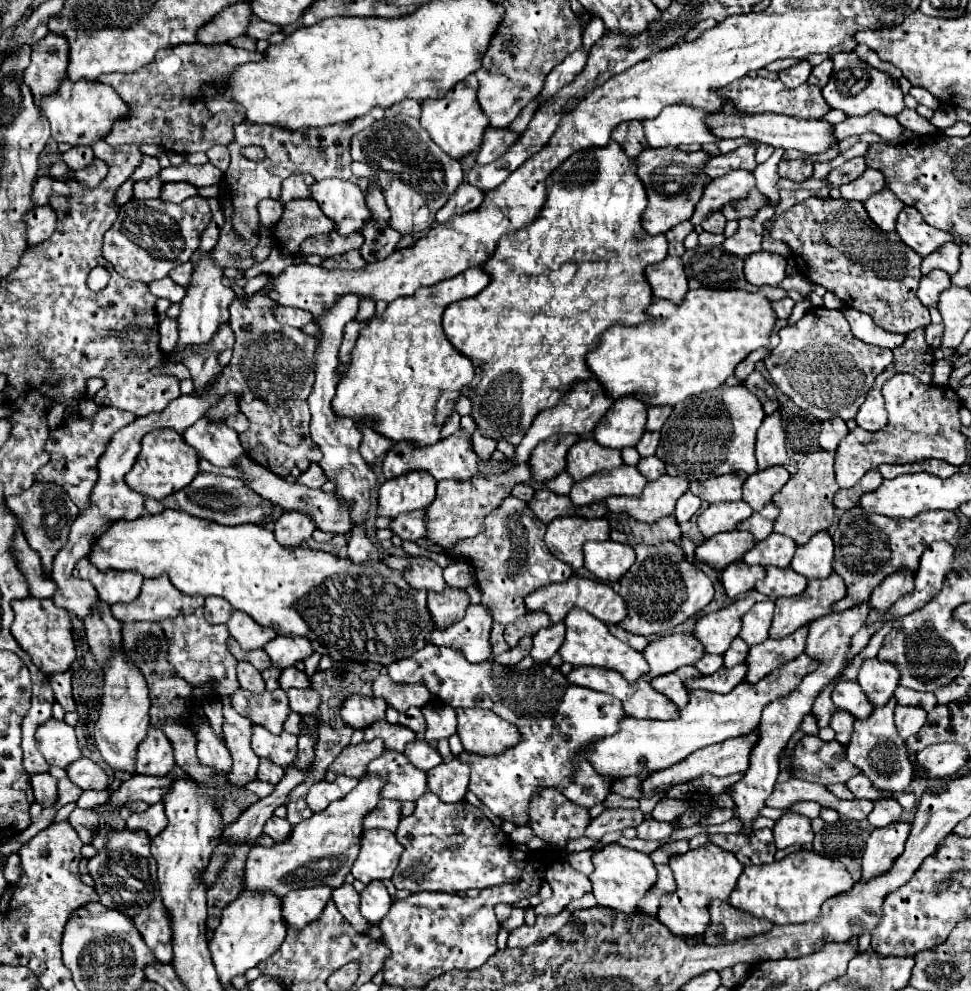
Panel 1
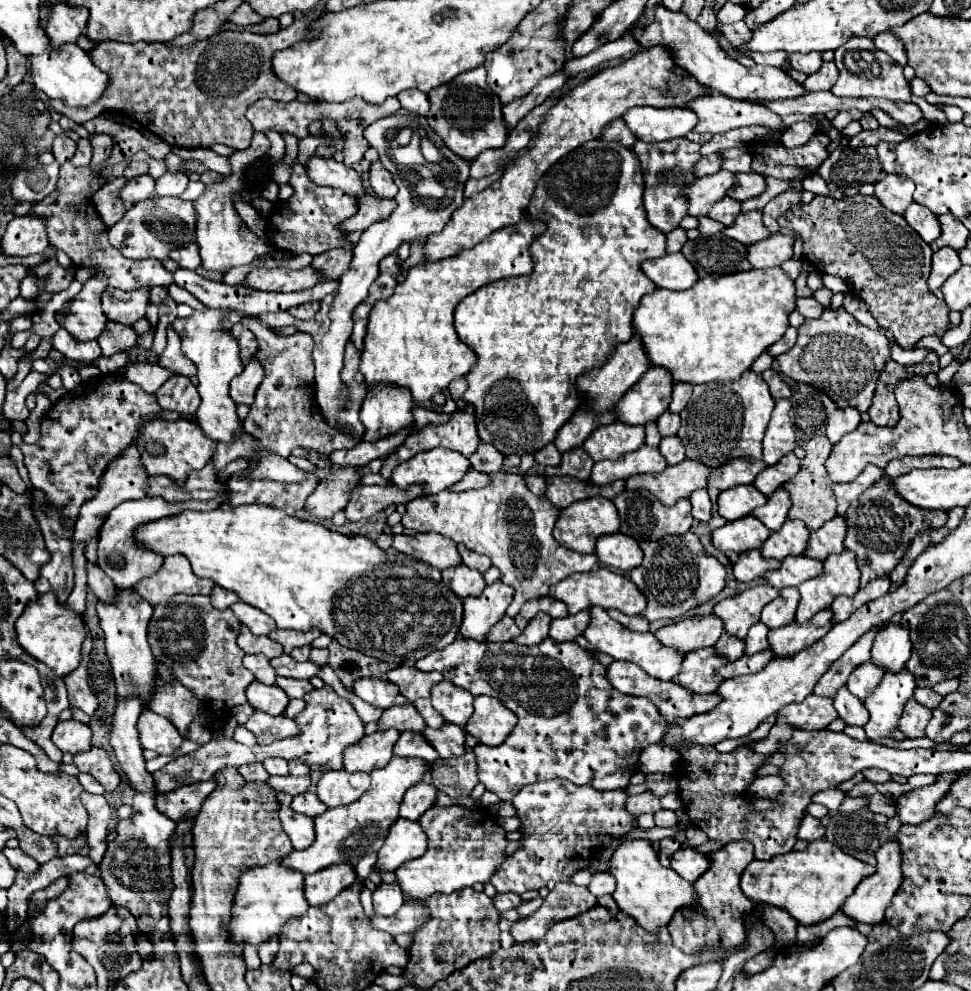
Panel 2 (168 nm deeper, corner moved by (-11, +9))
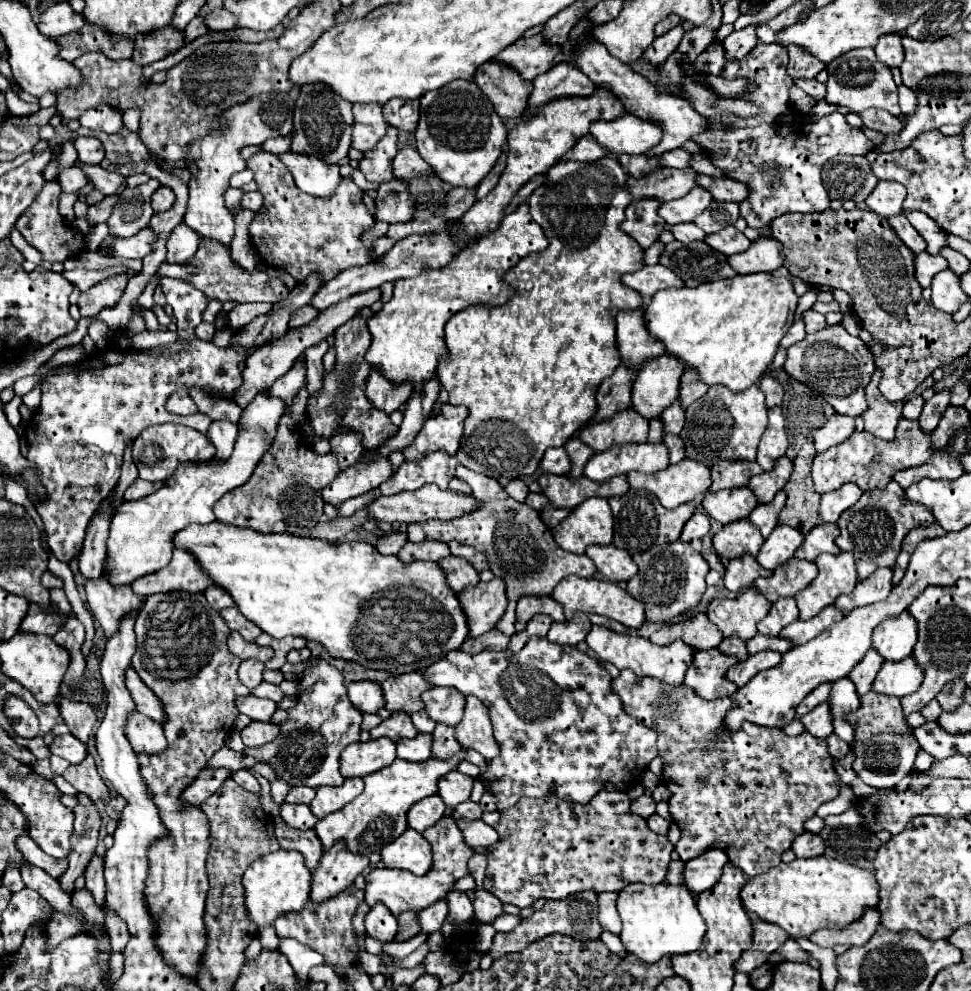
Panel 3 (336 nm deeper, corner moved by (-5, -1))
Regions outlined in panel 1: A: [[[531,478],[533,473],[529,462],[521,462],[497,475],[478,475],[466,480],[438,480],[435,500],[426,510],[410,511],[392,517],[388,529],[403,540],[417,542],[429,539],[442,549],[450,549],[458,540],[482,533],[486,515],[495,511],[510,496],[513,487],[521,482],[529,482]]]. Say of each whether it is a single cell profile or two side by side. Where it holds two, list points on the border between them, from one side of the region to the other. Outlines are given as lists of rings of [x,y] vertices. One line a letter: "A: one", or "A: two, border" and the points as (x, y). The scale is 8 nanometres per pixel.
A: two, border (426, 510), (425, 522), (427, 524), (428, 538)

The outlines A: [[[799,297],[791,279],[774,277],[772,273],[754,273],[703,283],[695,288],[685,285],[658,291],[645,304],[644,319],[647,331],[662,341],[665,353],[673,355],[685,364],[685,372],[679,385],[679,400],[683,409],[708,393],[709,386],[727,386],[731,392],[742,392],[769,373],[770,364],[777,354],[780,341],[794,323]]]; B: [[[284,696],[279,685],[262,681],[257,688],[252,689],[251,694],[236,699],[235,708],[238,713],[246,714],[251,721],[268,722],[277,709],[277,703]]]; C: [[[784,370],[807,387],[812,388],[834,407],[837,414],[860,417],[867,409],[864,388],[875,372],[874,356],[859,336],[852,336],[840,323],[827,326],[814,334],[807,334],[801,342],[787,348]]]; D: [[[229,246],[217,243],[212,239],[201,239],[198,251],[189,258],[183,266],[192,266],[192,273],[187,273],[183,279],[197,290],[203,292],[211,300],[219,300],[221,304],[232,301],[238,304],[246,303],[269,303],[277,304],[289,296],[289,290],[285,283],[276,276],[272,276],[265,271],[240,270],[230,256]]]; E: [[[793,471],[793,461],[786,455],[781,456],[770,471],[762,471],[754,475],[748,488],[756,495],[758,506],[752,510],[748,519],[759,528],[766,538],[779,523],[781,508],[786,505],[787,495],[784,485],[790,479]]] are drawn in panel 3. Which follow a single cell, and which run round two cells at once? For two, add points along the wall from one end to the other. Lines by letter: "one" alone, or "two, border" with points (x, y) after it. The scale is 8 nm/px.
A: two, border (685, 367), (689, 366), (697, 377), (708, 386)
B: two, border (251, 693), (258, 697), (271, 699), (276, 703)
C: one
D: one
E: two, border (782, 489), (770, 501), (759, 503)

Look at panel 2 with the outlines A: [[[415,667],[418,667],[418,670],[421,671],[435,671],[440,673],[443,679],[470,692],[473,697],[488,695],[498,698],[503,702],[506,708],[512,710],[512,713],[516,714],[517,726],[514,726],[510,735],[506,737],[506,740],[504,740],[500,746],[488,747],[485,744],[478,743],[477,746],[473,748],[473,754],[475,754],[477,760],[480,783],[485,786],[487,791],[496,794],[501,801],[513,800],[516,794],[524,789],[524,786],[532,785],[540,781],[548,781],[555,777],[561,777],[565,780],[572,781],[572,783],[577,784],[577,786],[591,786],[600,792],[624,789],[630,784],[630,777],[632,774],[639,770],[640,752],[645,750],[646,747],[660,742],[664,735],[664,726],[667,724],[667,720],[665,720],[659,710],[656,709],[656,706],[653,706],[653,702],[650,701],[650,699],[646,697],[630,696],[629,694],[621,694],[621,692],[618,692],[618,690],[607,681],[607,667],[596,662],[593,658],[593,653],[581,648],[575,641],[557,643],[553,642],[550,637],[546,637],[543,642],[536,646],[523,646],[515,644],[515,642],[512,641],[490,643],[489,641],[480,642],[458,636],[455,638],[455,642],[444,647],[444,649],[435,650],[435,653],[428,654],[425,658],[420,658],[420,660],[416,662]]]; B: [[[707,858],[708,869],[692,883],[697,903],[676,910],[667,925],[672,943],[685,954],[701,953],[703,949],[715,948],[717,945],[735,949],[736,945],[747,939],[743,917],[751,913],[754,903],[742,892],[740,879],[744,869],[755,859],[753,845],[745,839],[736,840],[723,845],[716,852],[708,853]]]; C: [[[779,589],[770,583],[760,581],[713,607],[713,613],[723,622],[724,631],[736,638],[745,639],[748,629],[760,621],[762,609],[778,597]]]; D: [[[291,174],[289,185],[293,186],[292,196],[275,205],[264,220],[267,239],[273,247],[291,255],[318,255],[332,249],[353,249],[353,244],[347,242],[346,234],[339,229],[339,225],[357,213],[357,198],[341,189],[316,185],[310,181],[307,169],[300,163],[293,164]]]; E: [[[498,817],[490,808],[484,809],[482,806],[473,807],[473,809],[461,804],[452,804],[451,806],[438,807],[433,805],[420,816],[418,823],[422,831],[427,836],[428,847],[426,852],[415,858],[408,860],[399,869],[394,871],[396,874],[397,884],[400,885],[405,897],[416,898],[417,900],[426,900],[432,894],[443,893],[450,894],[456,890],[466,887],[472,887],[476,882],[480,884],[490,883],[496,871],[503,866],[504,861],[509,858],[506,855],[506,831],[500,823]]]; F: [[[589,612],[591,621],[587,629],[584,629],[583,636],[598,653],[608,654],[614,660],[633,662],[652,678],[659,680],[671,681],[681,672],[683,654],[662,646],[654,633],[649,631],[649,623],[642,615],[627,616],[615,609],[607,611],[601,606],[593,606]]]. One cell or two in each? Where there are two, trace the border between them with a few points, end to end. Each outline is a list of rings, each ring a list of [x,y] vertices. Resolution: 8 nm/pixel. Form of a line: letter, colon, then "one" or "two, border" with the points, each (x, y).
A: one
B: one
C: one
D: one
E: one
F: two, border (607, 611), (621, 625), (629, 629), (641, 632), (649, 631)

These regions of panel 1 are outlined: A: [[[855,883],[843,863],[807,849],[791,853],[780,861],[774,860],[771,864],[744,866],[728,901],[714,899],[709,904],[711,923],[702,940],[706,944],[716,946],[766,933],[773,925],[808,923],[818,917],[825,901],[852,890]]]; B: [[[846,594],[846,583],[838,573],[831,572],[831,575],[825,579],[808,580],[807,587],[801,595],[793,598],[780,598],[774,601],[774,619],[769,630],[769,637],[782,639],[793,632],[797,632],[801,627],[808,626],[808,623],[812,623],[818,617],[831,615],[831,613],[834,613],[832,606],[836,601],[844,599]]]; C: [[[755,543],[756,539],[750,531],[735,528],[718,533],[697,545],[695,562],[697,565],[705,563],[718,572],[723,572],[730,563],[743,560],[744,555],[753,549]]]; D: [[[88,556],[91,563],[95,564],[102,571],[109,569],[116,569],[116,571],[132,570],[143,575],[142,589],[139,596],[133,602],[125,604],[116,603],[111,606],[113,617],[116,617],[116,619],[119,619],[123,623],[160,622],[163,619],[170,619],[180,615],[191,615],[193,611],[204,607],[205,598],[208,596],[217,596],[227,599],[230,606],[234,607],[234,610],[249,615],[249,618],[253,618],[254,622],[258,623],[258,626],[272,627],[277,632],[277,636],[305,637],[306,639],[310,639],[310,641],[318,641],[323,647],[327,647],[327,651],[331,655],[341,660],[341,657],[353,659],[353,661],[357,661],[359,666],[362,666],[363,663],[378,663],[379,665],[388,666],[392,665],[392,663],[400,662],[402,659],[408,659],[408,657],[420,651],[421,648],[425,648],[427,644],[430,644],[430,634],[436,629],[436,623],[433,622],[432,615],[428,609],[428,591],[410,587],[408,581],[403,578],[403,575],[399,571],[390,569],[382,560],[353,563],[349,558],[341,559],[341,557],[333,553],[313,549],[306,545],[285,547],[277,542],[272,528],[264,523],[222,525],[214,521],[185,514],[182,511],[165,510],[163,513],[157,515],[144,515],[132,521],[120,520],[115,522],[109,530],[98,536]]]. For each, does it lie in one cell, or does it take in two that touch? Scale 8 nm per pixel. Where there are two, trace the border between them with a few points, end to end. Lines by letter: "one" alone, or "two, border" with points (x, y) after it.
A: two, border (727, 901), (755, 916), (767, 918), (773, 924)
B: one
C: one
D: two, border (144, 579), (165, 573), (176, 588), (187, 594), (201, 594), (205, 597)

